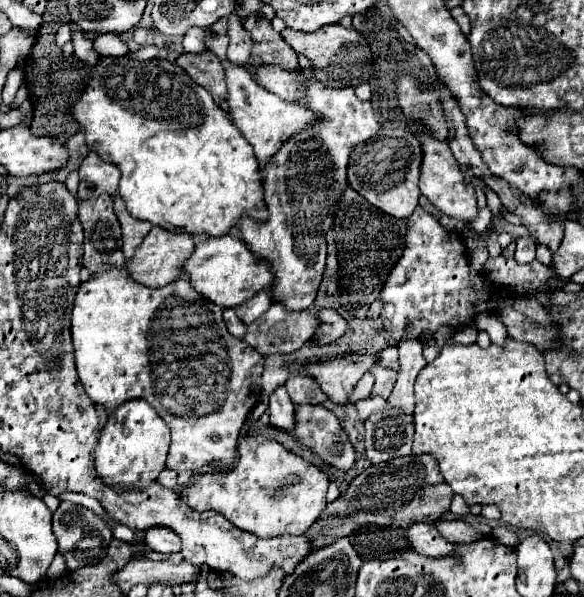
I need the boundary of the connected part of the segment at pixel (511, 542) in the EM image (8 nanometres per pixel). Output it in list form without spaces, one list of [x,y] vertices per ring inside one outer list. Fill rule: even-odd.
[[[496,527],[496,529],[492,531],[492,537],[496,537],[502,545],[508,545],[508,547],[516,547],[516,545],[520,543],[516,531],[512,531],[512,529],[508,529],[508,527]]]

